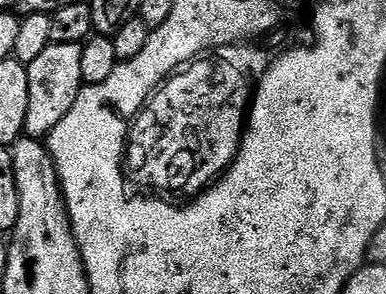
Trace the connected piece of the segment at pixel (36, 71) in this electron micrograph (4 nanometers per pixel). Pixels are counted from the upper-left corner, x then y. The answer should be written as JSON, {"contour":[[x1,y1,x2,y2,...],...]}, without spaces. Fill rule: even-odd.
{"contour":[[52,42,37,56,37,60,26,63,29,76,29,109,25,111,24,135,29,138,46,140,50,138,53,128,65,120,69,108,77,100,77,96,85,85,81,76,81,52,80,44,57,44]]}

